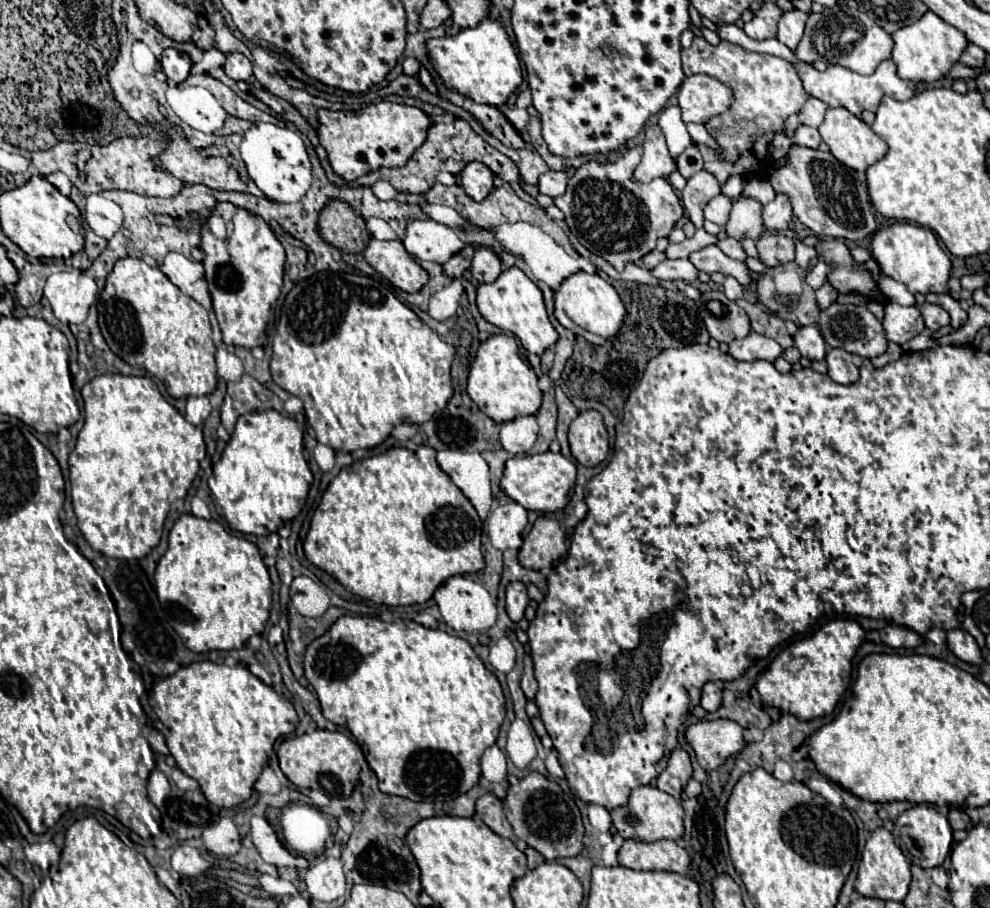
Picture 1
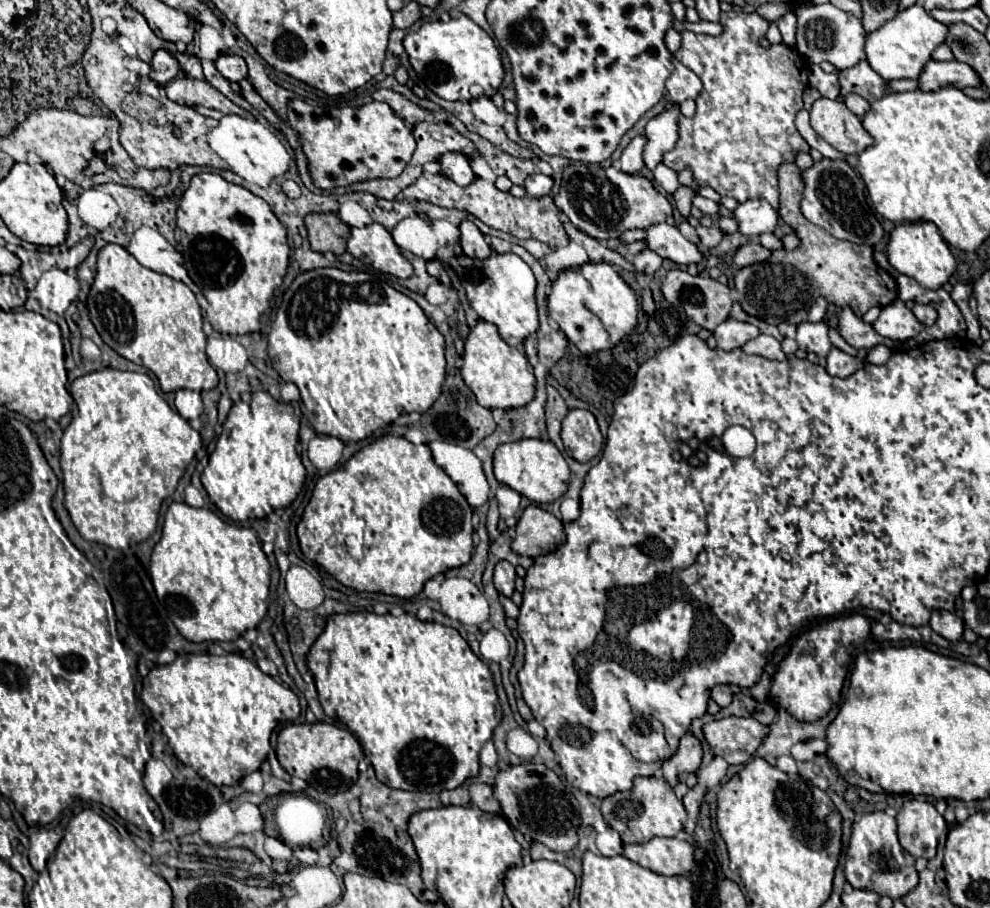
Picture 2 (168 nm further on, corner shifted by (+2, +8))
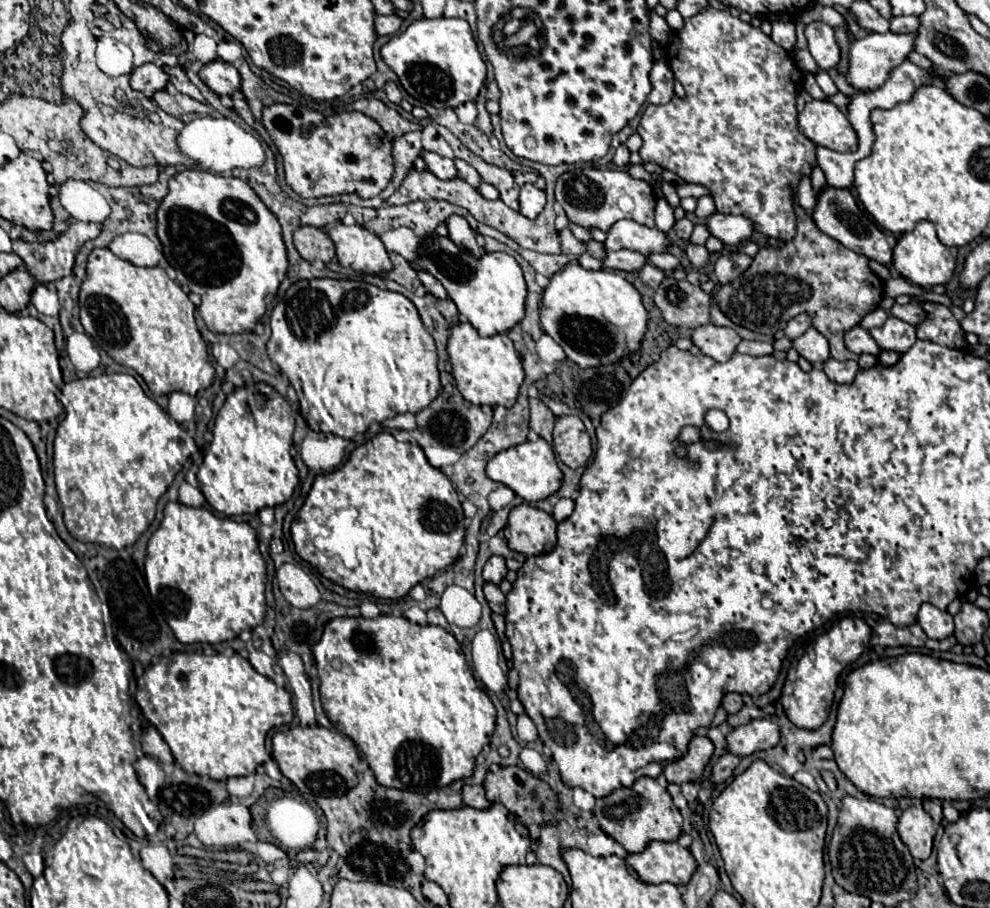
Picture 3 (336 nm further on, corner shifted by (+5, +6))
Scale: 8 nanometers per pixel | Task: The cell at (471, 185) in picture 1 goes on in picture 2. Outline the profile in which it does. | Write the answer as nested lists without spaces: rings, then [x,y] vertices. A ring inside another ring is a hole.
[[[444,152],[438,158],[440,166],[442,166],[442,174],[448,176],[450,180],[454,180],[458,186],[468,186],[468,182],[474,180],[474,172],[468,164],[468,158],[460,152]]]

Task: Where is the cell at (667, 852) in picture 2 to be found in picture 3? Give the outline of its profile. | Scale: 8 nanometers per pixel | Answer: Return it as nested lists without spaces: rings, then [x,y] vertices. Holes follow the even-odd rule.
[[[649,842],[643,852],[627,854],[625,860],[635,868],[639,878],[649,884],[687,884],[697,868],[689,848],[677,842]]]

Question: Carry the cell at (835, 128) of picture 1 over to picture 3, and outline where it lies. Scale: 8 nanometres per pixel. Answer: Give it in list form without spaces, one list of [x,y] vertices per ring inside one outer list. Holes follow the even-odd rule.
[[[811,100],[799,114],[799,130],[815,144],[837,152],[857,150],[857,132],[829,100]]]

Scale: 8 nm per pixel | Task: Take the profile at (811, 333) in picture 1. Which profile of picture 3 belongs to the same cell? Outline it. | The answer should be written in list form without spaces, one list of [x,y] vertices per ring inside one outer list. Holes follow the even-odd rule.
[[[809,328],[805,334],[793,340],[793,348],[811,364],[823,364],[829,358],[829,342],[815,328]]]

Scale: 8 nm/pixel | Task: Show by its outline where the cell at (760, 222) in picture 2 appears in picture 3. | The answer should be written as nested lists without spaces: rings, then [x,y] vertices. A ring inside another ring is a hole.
[[[719,212],[707,220],[707,226],[713,236],[717,236],[729,246],[741,246],[755,232],[753,222],[747,216],[733,216]]]

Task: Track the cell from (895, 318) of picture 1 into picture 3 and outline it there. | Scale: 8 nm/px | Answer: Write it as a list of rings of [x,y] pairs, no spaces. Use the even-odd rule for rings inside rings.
[[[889,316],[883,324],[883,328],[871,328],[869,334],[875,338],[875,342],[883,350],[895,350],[895,352],[907,352],[915,344],[915,326]]]

